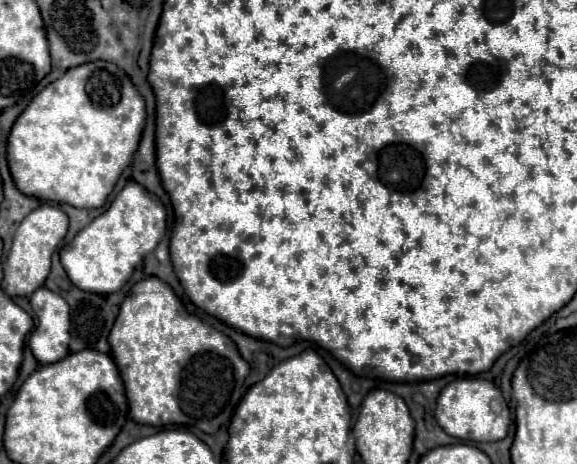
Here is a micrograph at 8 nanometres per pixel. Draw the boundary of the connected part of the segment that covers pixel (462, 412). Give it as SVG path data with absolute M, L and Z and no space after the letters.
M462 378L442 388L436 406L436 420L442 430L454 438L470 442L496 442L508 434L510 410L494 382L484 378Z

